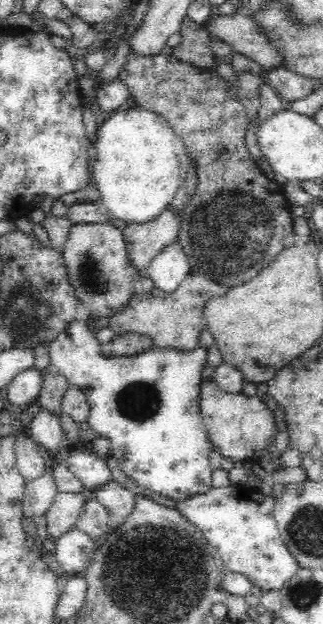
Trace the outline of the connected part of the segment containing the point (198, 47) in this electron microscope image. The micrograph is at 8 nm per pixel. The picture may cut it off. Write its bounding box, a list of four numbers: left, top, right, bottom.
[171,17,217,71]

